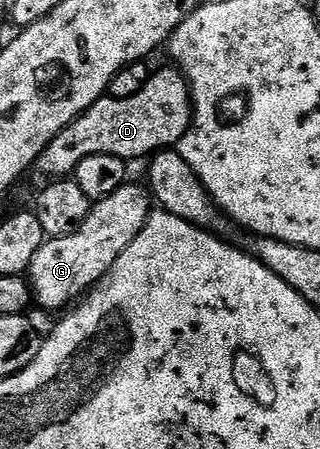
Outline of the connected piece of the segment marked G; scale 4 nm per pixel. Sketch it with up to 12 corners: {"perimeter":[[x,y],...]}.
{"perimeter":[[139,186],[91,205],[28,271],[32,298],[65,311],[109,275],[150,219]]}

